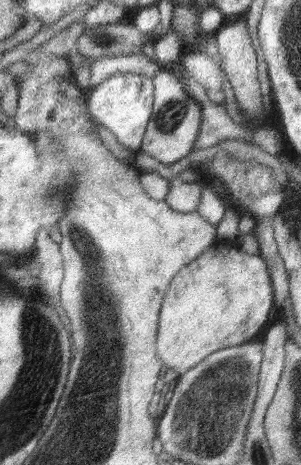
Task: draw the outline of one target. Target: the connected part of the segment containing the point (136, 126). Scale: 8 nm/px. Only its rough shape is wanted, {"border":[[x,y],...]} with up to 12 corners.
{"border":[[126,73],[96,86],[95,121],[134,156],[156,107],[154,77]]}

